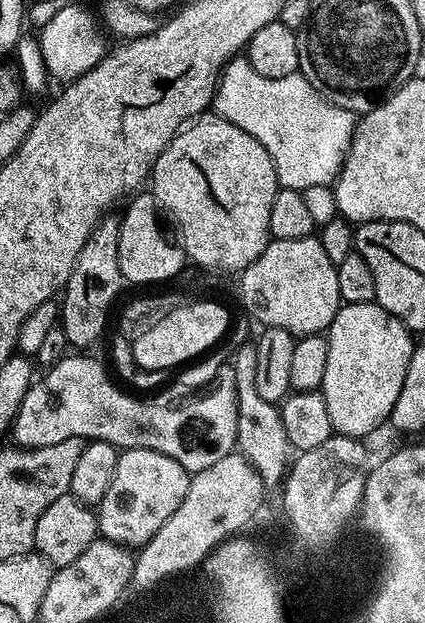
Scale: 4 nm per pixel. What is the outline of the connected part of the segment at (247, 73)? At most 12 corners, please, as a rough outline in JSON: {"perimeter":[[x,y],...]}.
{"perimeter":[[224,65],[215,115],[281,188],[331,185],[357,117],[299,74]]}

